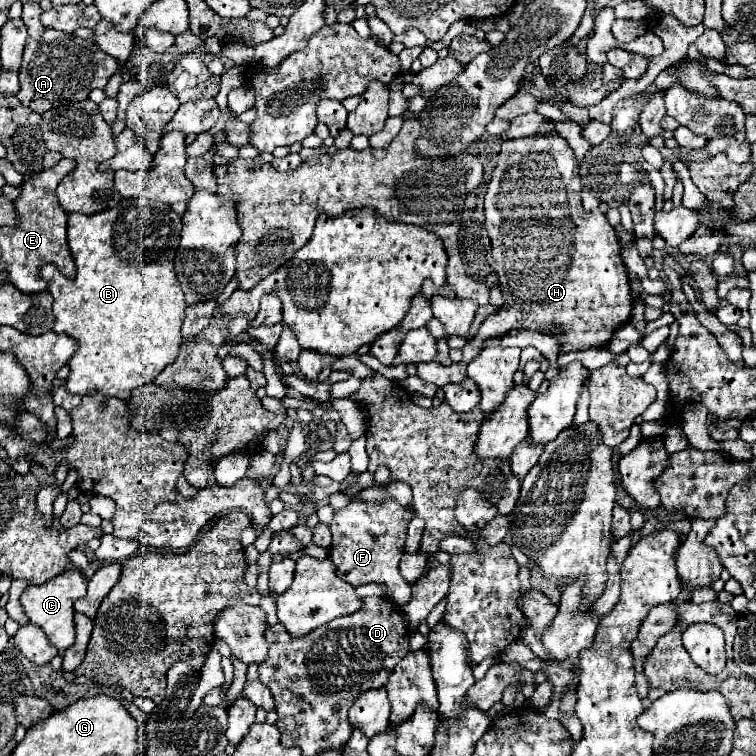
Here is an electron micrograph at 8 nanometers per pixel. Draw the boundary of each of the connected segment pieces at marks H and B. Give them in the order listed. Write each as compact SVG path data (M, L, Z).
M529 136L517 142L517 168L513 172L493 174L485 184L483 194L477 190L469 192L463 204L465 218L473 224L473 234L489 244L487 262L493 268L505 304L499 312L491 314L481 326L491 328L487 334L505 336L507 330L543 330L555 324L561 332L553 334L561 338L561 346L567 350L583 348L603 348L615 330L625 326L631 318L633 296L627 270L621 260L621 246L617 232L609 222L605 222L603 212L587 212L581 204L581 176L575 162L573 150L561 136Z
M125 198L115 208L103 210L95 216L83 216L77 212L69 214L67 240L77 266L77 276L65 278L53 274L47 282L49 292L53 294L53 330L79 342L77 352L69 360L71 372L65 388L71 394L103 392L127 400L131 390L153 382L155 376L179 354L179 328L187 304L173 270L173 258L181 240L181 218L167 204L145 198Z

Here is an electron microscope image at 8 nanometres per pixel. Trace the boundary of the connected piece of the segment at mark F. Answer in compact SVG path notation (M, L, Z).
M395 500L383 504L351 502L347 508L337 510L331 522L333 544L329 550L329 558L335 564L335 574L351 586L365 582L385 584L389 588L389 596L393 596L397 604L411 600L411 586L399 572L399 560L405 548L405 530L409 524L403 520L405 510L407 506L399 506Z

